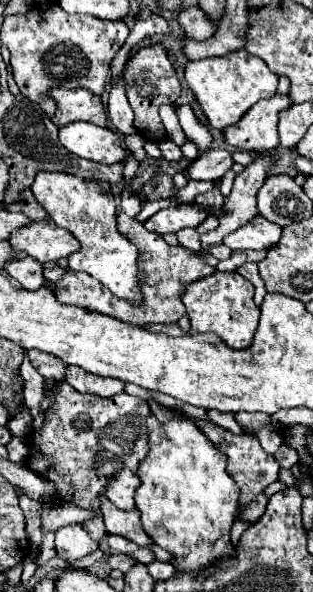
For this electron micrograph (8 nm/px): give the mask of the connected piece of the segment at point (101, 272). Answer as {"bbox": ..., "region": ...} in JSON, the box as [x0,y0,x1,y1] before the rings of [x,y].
{"bbox":[30,171,144,307],"region":[[[40,171],[30,189],[50,219],[80,241],[80,253],[68,257],[68,267],[96,277],[116,297],[140,307],[144,295],[138,287],[138,247],[116,227],[116,203],[110,185],[106,181],[84,181],[68,173]]]}

